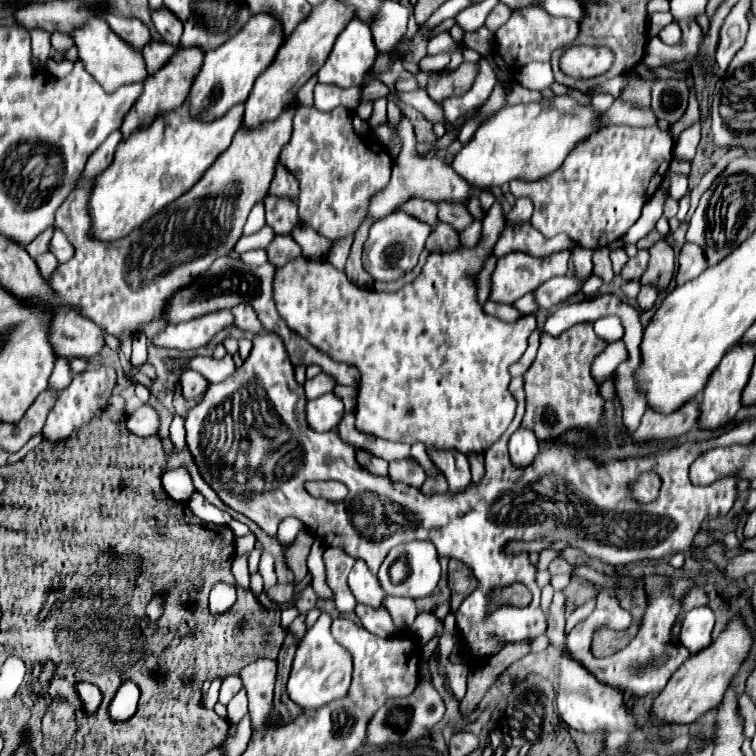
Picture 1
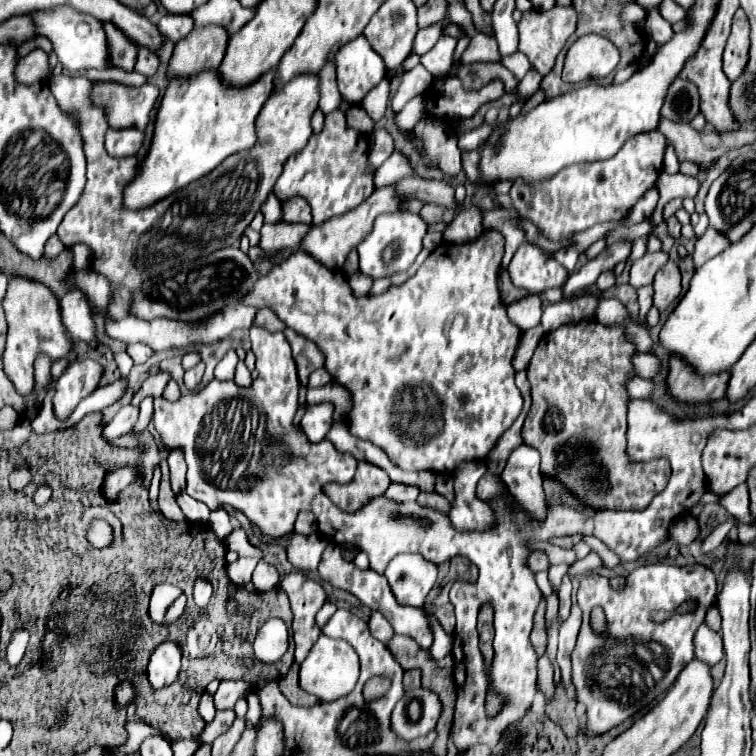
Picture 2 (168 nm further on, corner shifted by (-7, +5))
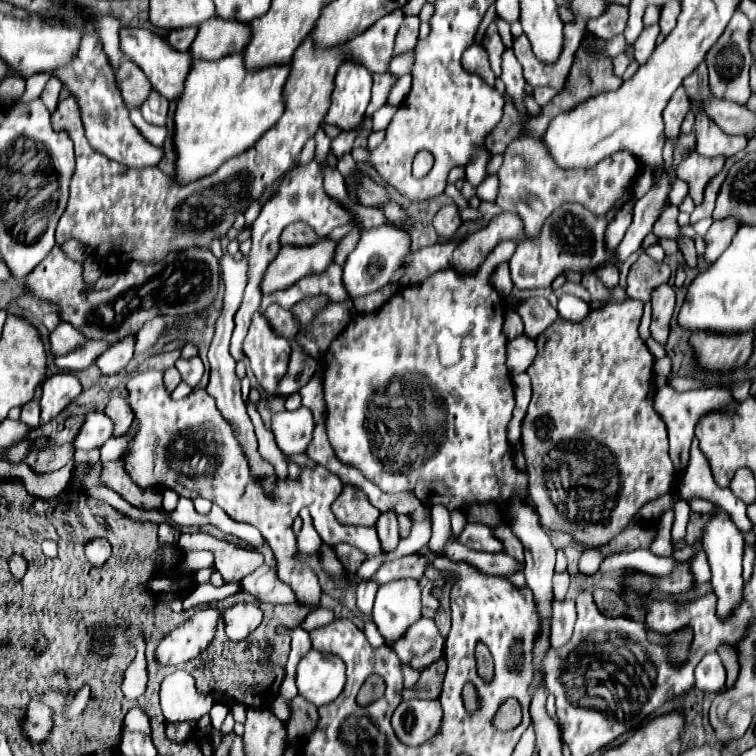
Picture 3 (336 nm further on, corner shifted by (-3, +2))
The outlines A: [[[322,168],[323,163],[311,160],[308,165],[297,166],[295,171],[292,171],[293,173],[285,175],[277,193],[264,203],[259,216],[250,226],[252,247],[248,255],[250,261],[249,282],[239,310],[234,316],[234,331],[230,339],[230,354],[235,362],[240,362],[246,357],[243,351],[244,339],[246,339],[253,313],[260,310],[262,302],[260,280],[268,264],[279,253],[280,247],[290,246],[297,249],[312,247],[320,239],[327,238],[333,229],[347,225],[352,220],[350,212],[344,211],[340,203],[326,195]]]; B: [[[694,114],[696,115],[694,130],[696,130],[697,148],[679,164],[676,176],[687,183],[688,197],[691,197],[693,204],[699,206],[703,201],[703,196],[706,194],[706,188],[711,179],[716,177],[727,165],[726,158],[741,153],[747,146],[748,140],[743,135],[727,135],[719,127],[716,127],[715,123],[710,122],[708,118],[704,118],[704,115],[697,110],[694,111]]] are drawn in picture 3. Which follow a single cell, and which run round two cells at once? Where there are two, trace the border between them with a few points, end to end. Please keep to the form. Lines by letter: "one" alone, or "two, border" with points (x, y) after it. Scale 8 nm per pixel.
A: two, border (320, 238), (305, 221), (293, 221), (280, 233), (278, 238), (280, 246)
B: two, border (695, 150), (704, 157), (719, 156), (725, 158)

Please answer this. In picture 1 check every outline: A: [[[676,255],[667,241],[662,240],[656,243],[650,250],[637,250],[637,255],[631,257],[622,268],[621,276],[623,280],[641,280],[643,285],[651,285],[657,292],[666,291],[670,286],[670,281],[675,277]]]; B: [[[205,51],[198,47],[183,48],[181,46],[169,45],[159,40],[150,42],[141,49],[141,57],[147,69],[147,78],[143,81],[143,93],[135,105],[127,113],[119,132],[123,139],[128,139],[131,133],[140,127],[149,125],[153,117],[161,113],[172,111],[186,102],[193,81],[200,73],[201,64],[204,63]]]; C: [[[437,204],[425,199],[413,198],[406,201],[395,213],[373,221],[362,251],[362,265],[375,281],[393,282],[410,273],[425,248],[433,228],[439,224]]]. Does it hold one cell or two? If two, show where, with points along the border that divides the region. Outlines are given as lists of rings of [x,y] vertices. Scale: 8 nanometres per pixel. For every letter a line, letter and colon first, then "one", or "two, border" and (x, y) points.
A: two, border (649, 250), (647, 267), (641, 275), (641, 279)
B: two, border (178, 46), (159, 68), (147, 76)
C: two, border (399, 210), (407, 212), (432, 228)

